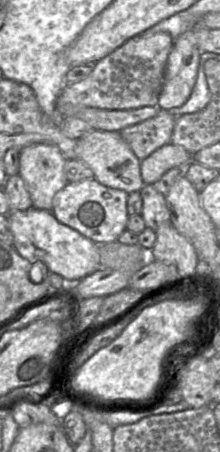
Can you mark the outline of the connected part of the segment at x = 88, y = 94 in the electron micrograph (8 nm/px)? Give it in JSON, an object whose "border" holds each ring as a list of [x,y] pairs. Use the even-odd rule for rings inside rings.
{"border":[[[143,32],[93,64],[93,71],[82,81],[64,85],[60,96],[64,102],[107,110],[127,110],[158,106],[165,79],[168,56],[174,39],[167,32]]]}

